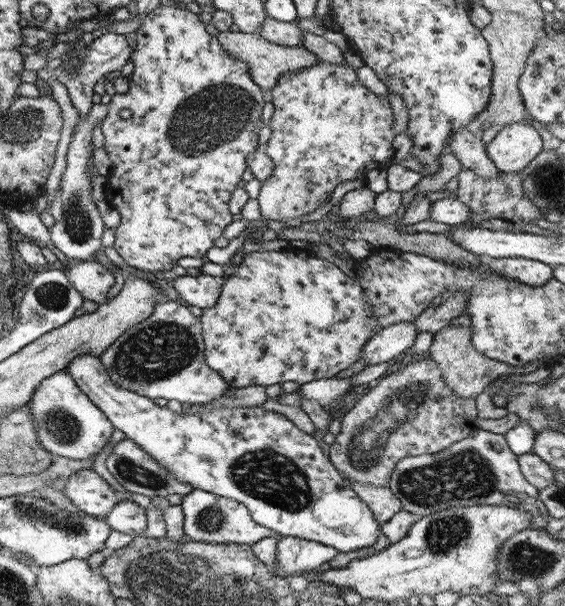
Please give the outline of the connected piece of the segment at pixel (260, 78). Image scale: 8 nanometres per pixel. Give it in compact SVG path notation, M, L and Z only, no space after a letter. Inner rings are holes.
M221 31L217 39L219 39L219 43L223 45L223 49L225 49L229 55L233 55L238 60L243 60L248 64L252 80L266 93L268 90L273 89L278 84L278 81L287 74L299 73L304 69L309 69L316 66L316 64L320 64L320 59L305 49L303 45L299 45L298 47L281 46L265 40L258 32Z

